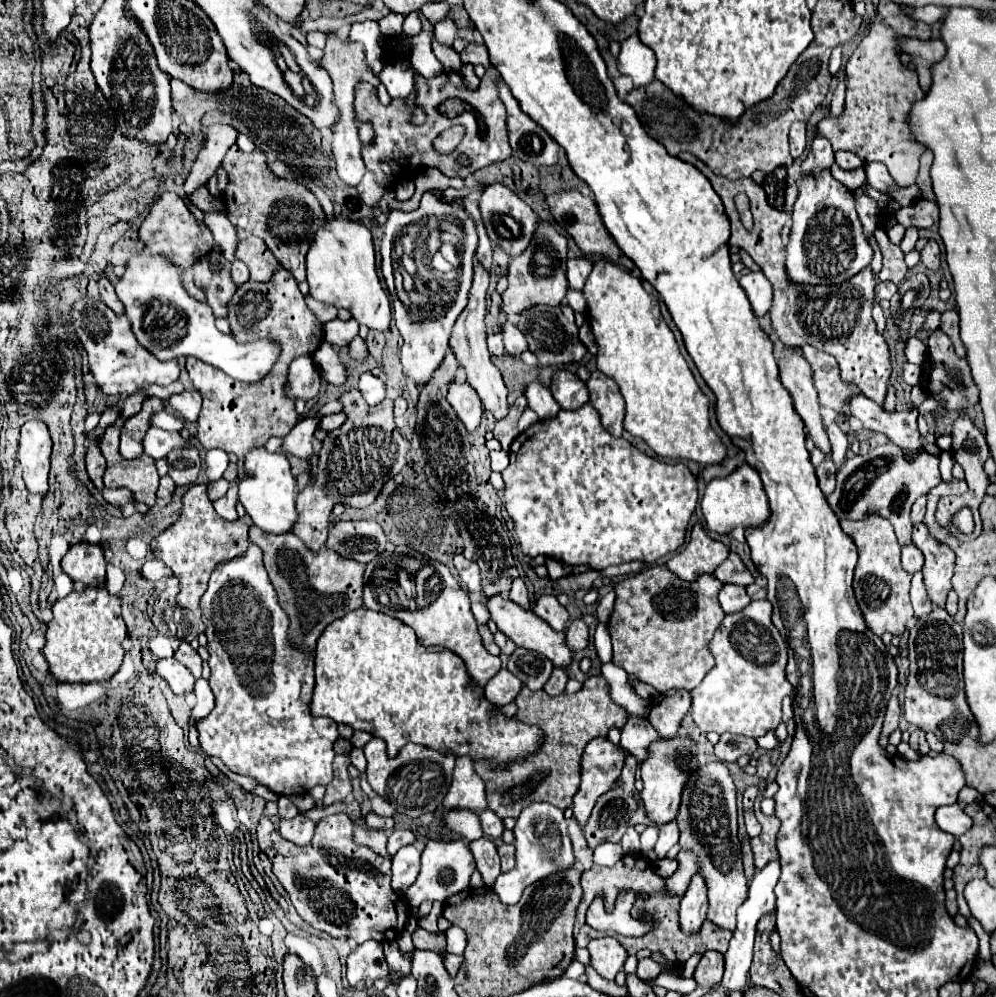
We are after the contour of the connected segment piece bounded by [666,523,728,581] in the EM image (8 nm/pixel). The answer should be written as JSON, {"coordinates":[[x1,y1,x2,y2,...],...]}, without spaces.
{"coordinates":[[700,523,692,527,688,545,666,561,666,567,682,581,696,581,702,573,714,573,728,557,728,547,712,539]]}

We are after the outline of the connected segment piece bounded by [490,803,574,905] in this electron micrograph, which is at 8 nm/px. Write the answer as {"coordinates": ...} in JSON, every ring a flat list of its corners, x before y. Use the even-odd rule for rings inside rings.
{"coordinates":[[530,803,528,807,524,807,516,819,514,837,516,837,516,867,508,873,500,873,496,881,490,885,490,889,500,897,504,905,518,903,526,885,550,873,562,871,574,863,572,845,566,831,566,817,558,807,550,803]]}

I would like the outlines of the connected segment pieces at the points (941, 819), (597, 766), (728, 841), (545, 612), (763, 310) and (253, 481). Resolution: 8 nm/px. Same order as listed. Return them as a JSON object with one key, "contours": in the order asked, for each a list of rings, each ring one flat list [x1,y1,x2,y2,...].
{"contours":[[[954,803,954,805,936,809,936,825,954,837,960,837,962,833,966,833,970,829,972,819]],[[594,737,588,741,580,761,580,787,574,795,572,811,580,825,586,823,596,799,610,791,618,779,628,751,614,745,608,737]],[[722,761,698,765,696,771,690,773,682,791,676,823,680,829,680,853,676,855,678,869,666,879,664,893,670,897,684,897,690,879,700,873,708,887,708,921,720,929,734,931,736,909,746,901,748,881,742,873,742,849,736,823,736,787]],[[542,595,534,609,532,609,538,617,542,617,554,631,564,631,566,621,568,621,568,611,566,607,562,607,554,595]],[[762,271,746,273,740,277,738,283,750,301,754,315,756,317,766,315,770,309,770,301,772,301,772,289,770,289,770,281,766,281,764,273]],[[264,447,252,449,246,455,246,477,240,481,240,503,252,517,254,525,268,533,288,533,296,521,296,479,290,473,290,463,284,453,268,453]]]}

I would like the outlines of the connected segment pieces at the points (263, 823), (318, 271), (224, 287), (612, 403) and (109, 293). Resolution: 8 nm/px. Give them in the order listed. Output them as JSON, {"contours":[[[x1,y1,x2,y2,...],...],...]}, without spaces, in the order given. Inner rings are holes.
{"contours":[[[338,813,318,821,312,841,304,847,282,841,280,833,270,825,272,821,262,815,256,835,268,835,258,835,258,845,272,859,274,875,288,891,292,905,304,921,332,937,348,937,356,943,368,939,386,943,402,933,410,917,410,905,406,897,400,897,390,885,390,859,376,855,366,845,354,841,354,823,348,815]],[[340,213,326,217,326,223,318,227,306,253,306,275,310,297,316,301,348,309,352,319,376,331,386,331,390,327,390,295,378,281,372,235,362,223,344,219]],[[214,247,210,255,202,257,202,261,194,265,194,283,206,293,206,303,212,307,214,317,226,317,226,303,234,295,236,283,232,283,230,263,220,255,218,247]],[[594,371,586,381,590,391,590,405,598,411,602,425,612,437,622,437,624,431,624,401,618,393,618,387,610,377,600,371]],[[106,275,100,277,100,281,98,281,98,289,100,289,100,297,102,297,102,301,104,301,114,313,118,313,118,315,124,313,122,303,118,301,118,297,116,297,116,293,114,293,114,287,112,287,112,283,108,281]]]}

